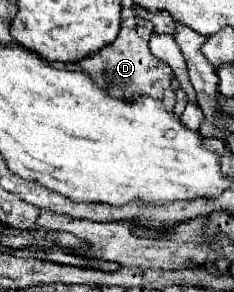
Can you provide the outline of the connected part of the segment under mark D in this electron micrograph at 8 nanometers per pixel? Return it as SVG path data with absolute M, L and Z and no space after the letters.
M138 16L122 20L122 28L118 32L118 38L102 48L98 56L86 56L78 62L80 70L84 70L106 94L114 98L126 98L126 100L136 100L140 96L150 96L150 98L160 98L164 108L172 112L176 96L172 86L174 72L166 62L156 60L150 50L148 50L148 40L154 34L154 28L150 28L150 22Z

